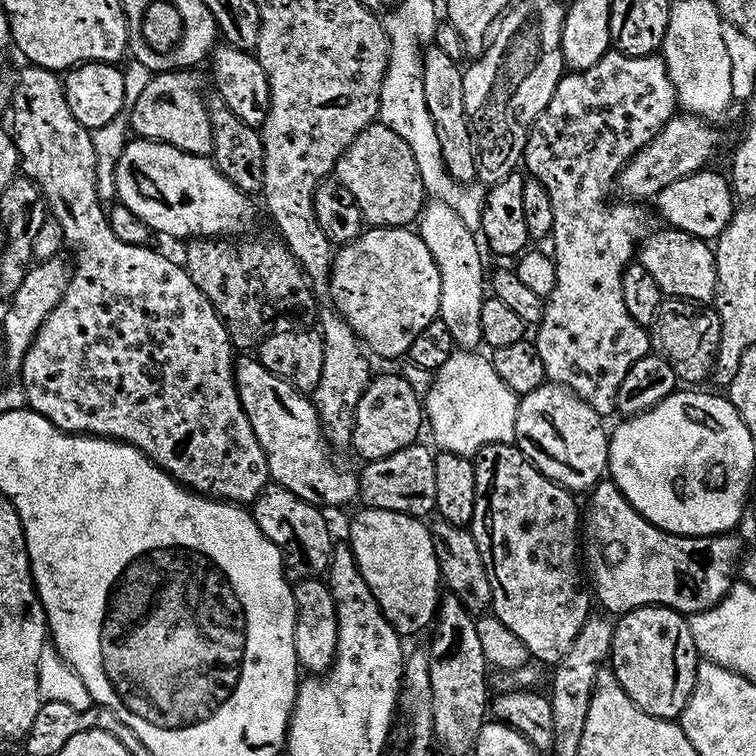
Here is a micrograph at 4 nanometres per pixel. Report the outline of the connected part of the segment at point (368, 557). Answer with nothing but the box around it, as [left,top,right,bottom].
[350,508,442,637]

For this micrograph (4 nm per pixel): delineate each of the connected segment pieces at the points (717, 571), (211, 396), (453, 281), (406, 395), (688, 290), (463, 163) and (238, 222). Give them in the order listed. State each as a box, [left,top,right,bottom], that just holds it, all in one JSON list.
[[582,482,742,614],[10,64,270,506],[419,199,488,349],[352,376,426,461],[638,230,718,306],[422,48,476,185],[117,139,252,240]]

